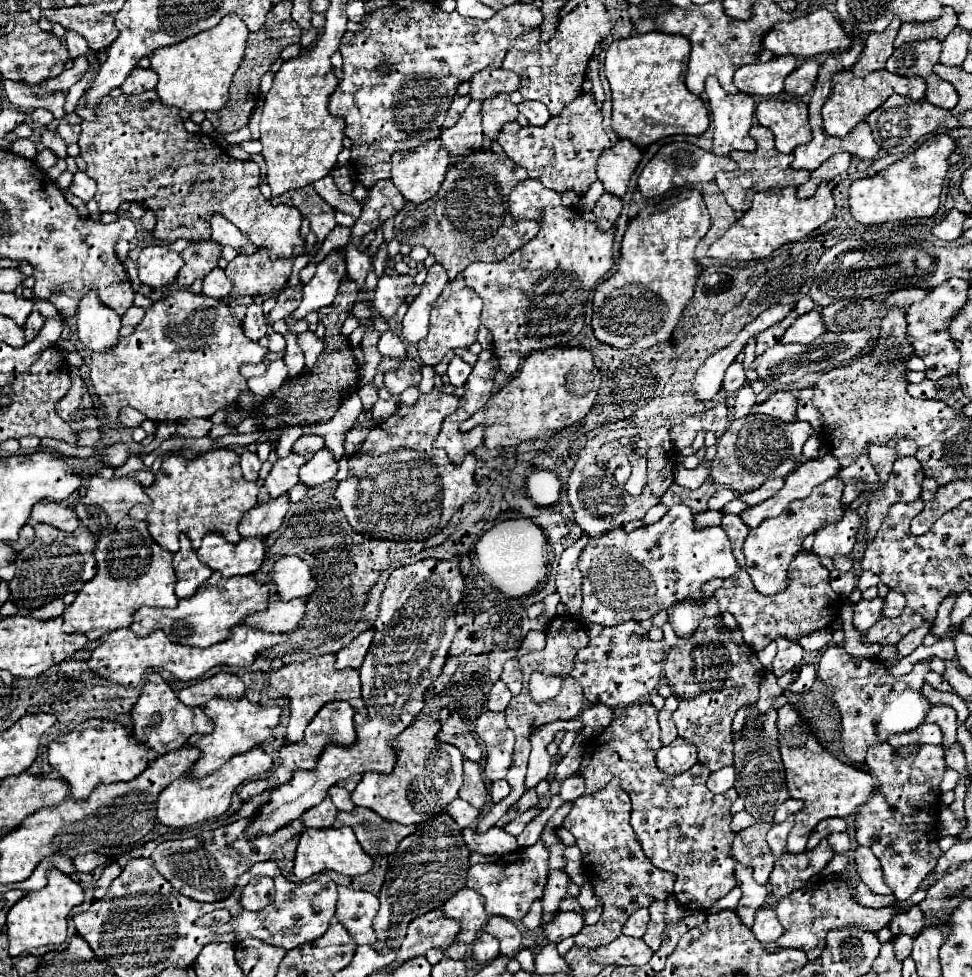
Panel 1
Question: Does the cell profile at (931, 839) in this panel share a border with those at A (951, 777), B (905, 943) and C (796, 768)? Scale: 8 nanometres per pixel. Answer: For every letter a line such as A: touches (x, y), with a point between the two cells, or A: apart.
A: touches (941, 781)
B: apart
C: touches (871, 794)

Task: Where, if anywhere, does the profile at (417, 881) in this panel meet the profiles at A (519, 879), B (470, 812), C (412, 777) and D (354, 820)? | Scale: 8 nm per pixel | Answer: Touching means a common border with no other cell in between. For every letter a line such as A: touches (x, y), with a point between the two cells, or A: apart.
A: touches (466, 875)
B: touches (452, 819)
C: touches (432, 819)
D: touches (405, 837)

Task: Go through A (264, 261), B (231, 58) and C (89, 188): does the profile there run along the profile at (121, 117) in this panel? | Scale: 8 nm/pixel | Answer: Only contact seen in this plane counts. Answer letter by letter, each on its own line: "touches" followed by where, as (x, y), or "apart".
A: touches (274, 258)
B: touches (165, 103)
C: touches (95, 182)

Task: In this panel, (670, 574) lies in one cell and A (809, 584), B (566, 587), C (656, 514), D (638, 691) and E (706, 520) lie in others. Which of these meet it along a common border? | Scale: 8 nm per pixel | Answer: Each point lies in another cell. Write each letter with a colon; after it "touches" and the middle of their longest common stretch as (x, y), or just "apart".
A: touches (732, 552)
B: touches (582, 577)
C: touches (657, 521)
D: touches (622, 623)
E: touches (702, 529)

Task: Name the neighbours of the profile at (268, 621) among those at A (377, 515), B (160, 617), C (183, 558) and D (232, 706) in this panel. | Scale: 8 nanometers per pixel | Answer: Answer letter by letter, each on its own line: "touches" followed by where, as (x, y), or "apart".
A: apart
B: touches (256, 613)
C: apart
D: apart

